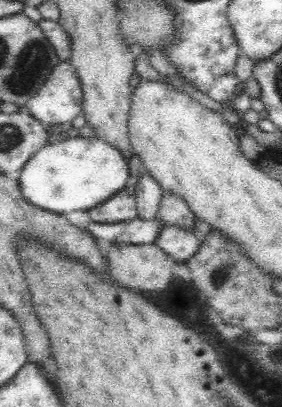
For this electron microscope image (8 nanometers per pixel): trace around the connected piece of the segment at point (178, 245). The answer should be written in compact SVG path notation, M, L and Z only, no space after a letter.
M165 223L162 224L162 230L156 236L154 244L172 257L176 263L184 263L188 258L192 258L200 246L192 230Z

